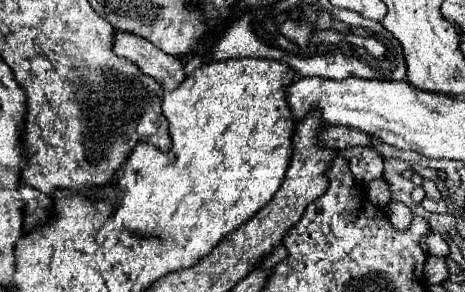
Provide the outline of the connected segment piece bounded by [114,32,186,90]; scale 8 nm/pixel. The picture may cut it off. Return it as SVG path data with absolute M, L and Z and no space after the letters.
M116 32L114 52L134 62L146 76L158 80L164 90L174 90L186 78L184 64L178 58L160 52L160 48L148 44L148 40L140 40L140 36L128 36L128 32Z

